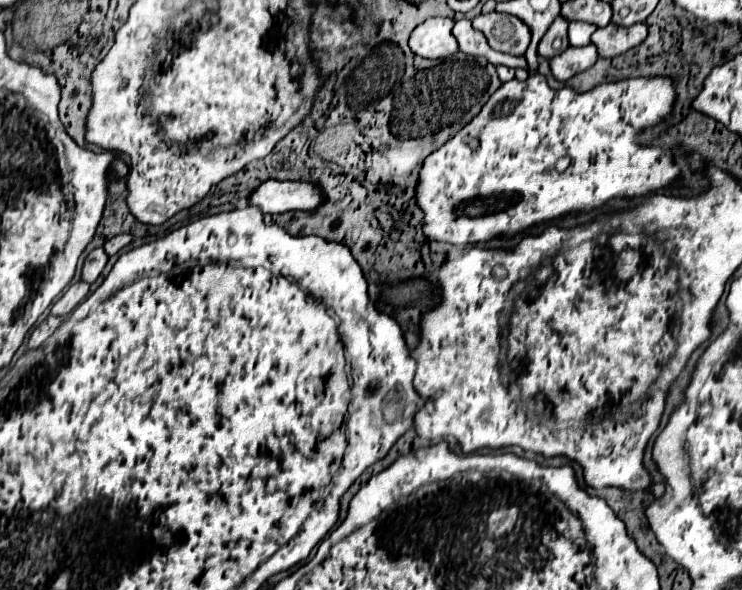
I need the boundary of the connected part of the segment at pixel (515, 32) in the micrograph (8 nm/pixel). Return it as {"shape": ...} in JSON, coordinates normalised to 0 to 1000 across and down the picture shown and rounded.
{"shape":[[[658,20],[639,31],[639,47],[647,51],[658,75],[682,92],[706,92],[714,75],[714,47],[690,24],[674,24],[674,20]]]}

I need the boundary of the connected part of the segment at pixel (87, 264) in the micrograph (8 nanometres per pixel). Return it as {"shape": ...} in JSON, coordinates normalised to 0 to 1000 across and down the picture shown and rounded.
{"shape":[[[137,420],[124,424],[124,427],[116,434],[116,441],[113,441],[113,451],[111,451],[111,475],[119,478],[119,481],[129,478],[129,471],[137,464],[143,444],[146,444],[146,431],[143,431]]]}

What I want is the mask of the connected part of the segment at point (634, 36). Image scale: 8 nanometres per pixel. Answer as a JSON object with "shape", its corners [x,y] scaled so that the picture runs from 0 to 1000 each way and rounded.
{"shape":[[[822,41],[817,47],[806,47],[798,58],[798,75],[806,81],[806,95],[811,98],[830,98],[849,81],[865,75],[871,68],[871,41],[854,41],[846,47]]]}

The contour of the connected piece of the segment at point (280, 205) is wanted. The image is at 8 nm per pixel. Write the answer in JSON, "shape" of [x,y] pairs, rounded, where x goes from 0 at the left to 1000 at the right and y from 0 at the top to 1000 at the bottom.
{"shape":[[[356,308],[340,332],[337,346],[353,353],[356,363],[380,363],[391,356],[420,359],[431,353],[439,339],[439,329],[426,312],[415,308]]]}

